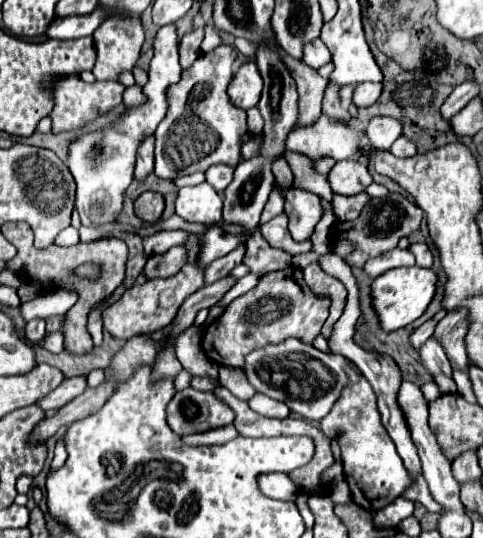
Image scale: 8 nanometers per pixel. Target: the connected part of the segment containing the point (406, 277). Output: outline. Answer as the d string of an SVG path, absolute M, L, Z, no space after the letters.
M410 266L410 268L394 268L384 272L372 282L372 308L378 316L380 328L384 332L394 332L398 328L408 326L416 318L420 318L430 304L436 290L436 274L432 270Z

